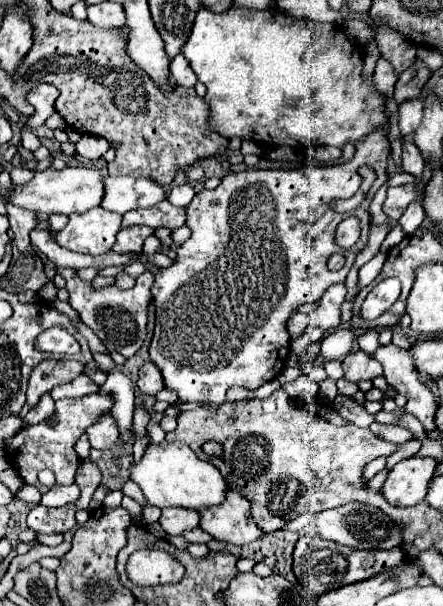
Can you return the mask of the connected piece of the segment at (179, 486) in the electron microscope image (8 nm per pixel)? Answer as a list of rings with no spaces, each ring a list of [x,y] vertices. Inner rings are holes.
[[[178,440],[148,444],[142,460],[132,462],[128,478],[140,486],[140,490],[144,492],[146,504],[158,506],[158,508],[184,506],[184,508],[200,510],[202,506],[216,506],[224,502],[224,492],[228,488],[222,474],[216,470],[216,466],[200,460],[188,444]]]

